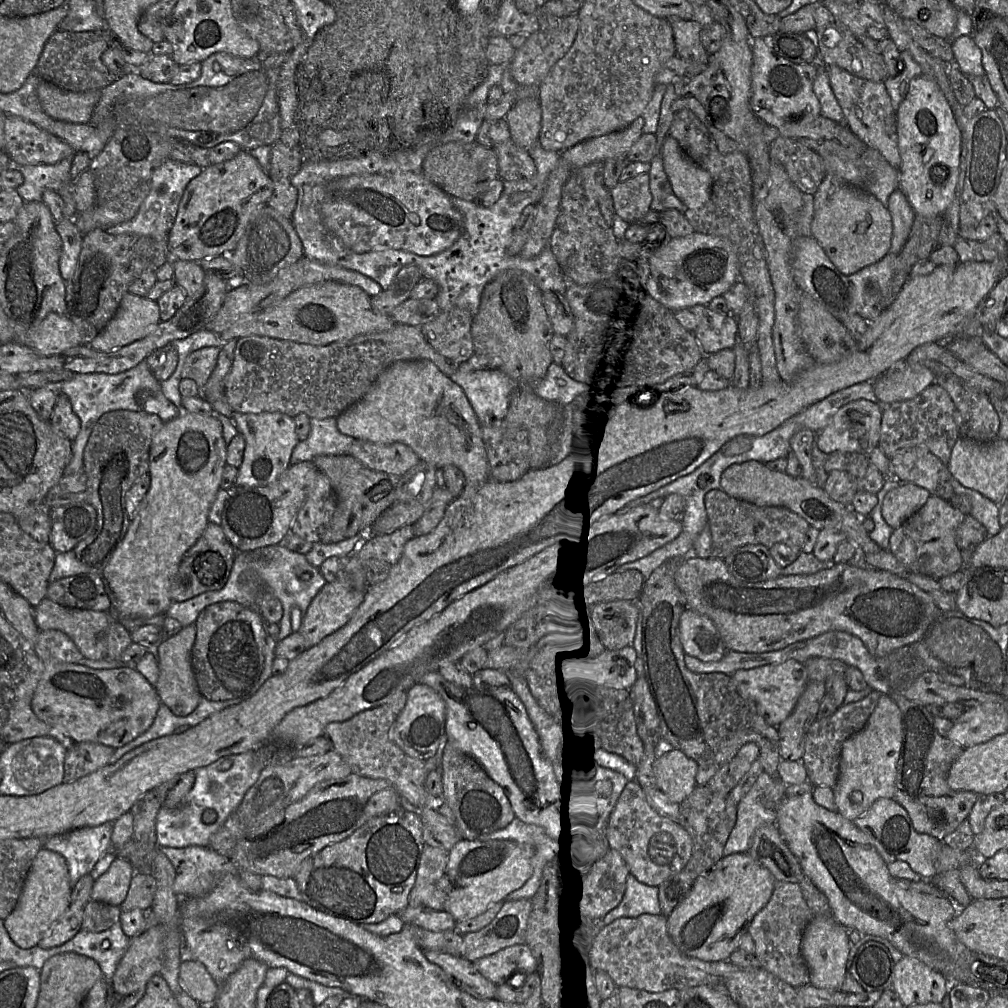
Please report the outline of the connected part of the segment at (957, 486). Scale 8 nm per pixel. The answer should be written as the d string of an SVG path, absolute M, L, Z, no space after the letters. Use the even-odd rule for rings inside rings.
M954 477L951 480L955 494L965 495L971 502L970 514L987 530L988 537L1000 532L999 505L979 492L962 486Z

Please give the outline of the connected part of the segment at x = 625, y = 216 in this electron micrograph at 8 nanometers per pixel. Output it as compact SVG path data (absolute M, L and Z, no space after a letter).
M648 173L639 174L609 189L614 215L626 223L637 223L649 210Z

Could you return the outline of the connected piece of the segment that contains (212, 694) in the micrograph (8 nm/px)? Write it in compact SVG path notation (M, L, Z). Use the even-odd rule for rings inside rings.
M234 601L211 604L201 611L196 620L196 639L192 649L192 667L201 696L210 701L244 699L259 680L265 661L265 646L268 633L262 626L262 616Z

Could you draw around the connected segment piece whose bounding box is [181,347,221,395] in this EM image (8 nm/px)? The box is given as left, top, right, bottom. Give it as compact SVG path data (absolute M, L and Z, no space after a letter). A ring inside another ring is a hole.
M205 347L192 352L186 358L181 377L194 380L199 388L199 395L216 367L220 349L219 347Z

